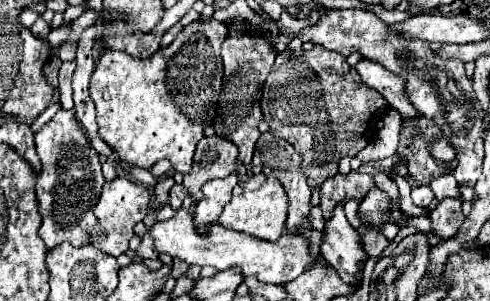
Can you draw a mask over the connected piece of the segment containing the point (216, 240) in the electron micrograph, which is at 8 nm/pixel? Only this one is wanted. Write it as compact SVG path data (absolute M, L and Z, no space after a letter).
M179 209L175 217L171 217L169 221L163 223L155 223L153 229L149 229L149 233L155 239L155 249L157 253L167 253L171 257L179 257L189 265L211 265L217 271L223 271L231 265L241 267L243 275L255 275L259 281L263 283L273 283L273 285L285 285L289 281L293 281L297 275L305 273L307 269L311 269L313 265L321 263L321 255L311 255L309 251L309 239L301 237L301 235L287 235L283 233L279 241L269 243L233 229L225 229L221 225L211 225L209 235L199 235L195 225L193 225L193 217L189 209Z

